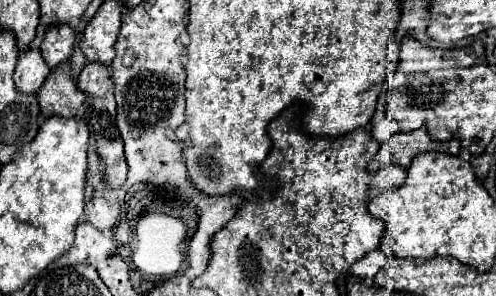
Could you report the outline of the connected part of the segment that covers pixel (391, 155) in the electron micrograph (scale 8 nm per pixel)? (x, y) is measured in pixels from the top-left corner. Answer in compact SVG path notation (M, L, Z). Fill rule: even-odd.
M420 127L418 131L412 131L412 133L396 133L388 143L384 143L380 147L380 153L378 153L378 165L380 167L386 167L386 165L400 165L404 169L410 167L412 159L418 155L418 153L426 153L426 151L446 151L446 153L452 153L456 155L460 151L460 147L456 145L458 139L450 139L450 141L444 141L444 143L438 143L438 141L432 141L426 127Z

